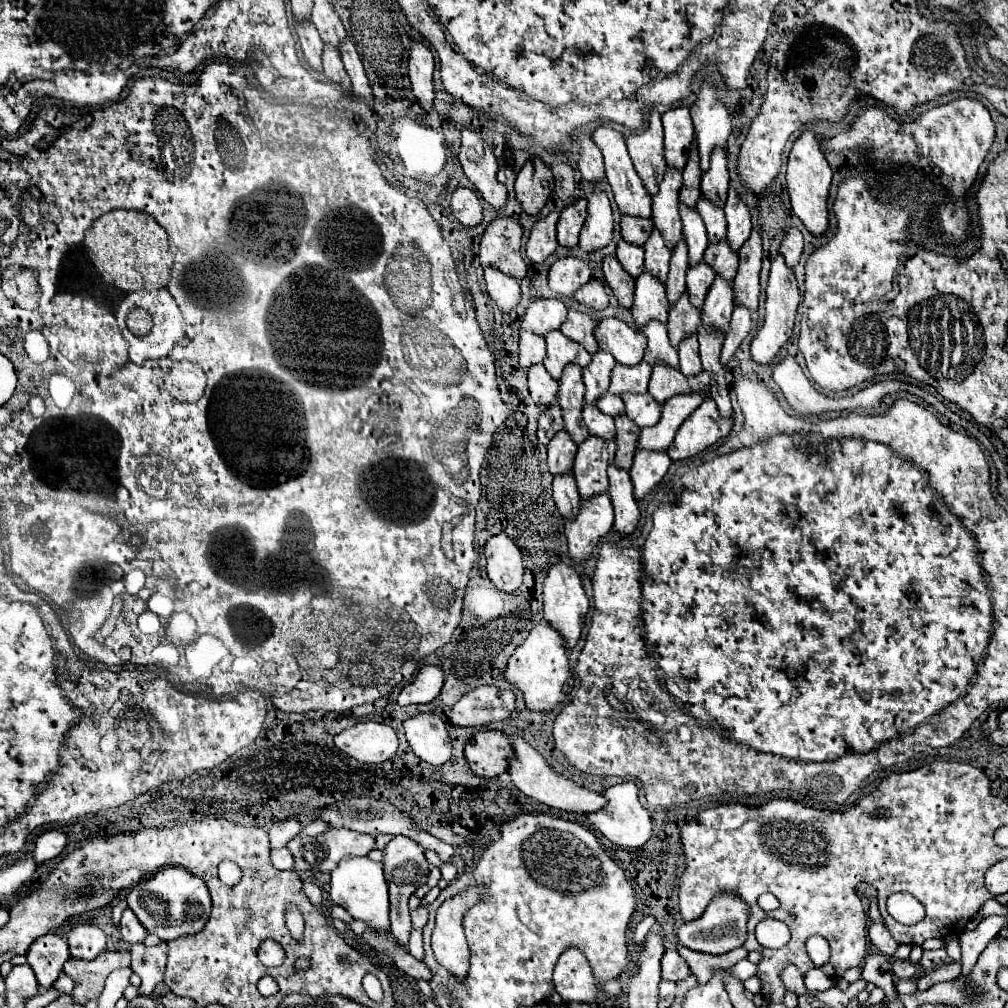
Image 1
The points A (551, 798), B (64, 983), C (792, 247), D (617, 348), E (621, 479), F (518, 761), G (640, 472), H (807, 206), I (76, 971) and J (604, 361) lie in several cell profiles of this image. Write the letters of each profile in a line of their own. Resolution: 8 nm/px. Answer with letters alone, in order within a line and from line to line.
A F
B
C
D
E
G
H
I
J

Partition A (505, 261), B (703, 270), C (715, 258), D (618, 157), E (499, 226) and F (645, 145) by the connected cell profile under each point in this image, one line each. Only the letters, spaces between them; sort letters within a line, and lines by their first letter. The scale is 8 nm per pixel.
A E
B
C
D
F

